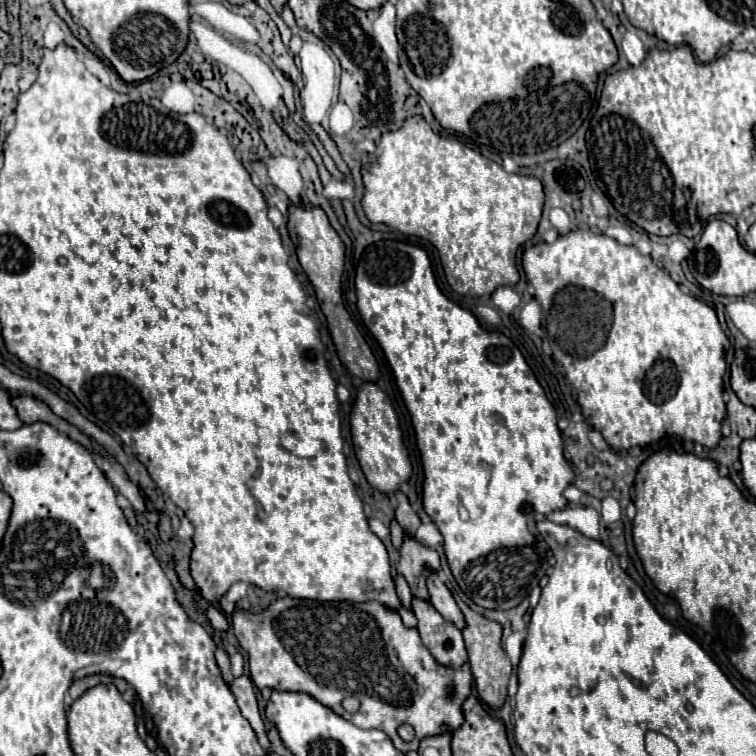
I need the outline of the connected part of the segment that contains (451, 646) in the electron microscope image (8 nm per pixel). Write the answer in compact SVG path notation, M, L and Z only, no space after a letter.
M413 598L413 612L417 616L417 630L423 644L429 648L433 658L441 666L461 668L467 662L467 650L463 644L461 630L457 630L425 600Z

